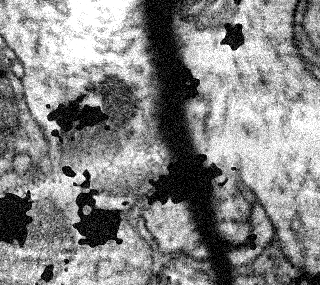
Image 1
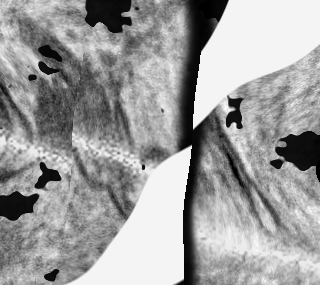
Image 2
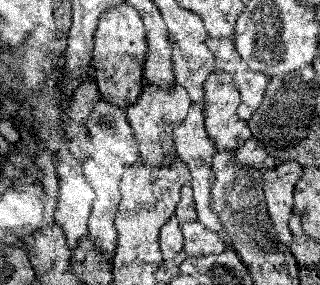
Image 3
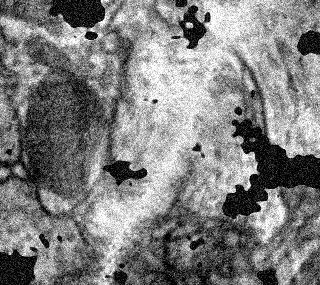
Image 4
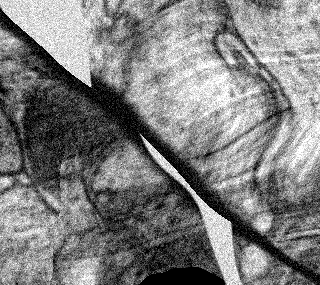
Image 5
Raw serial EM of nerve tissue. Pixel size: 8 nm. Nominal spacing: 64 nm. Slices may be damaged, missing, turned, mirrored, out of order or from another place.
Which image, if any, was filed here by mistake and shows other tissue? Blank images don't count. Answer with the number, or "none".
3

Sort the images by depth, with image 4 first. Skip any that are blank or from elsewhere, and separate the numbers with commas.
4, 5, 2, 1

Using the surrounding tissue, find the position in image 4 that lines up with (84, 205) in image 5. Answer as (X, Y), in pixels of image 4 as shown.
(80, 247)

